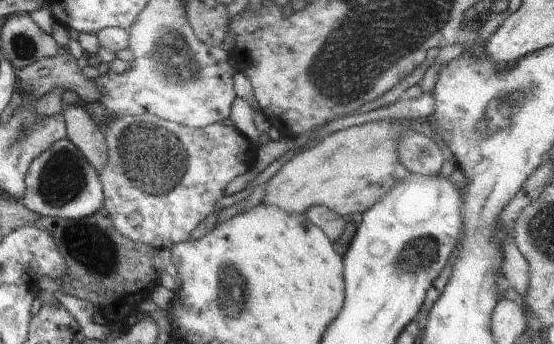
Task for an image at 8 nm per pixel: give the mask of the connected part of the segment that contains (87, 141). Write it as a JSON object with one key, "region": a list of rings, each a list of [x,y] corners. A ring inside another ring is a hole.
{"region":[[[85,104],[68,107],[62,111],[64,115],[67,138],[88,159],[88,162],[98,171],[107,163],[107,146],[105,134],[102,133],[97,124],[94,123]]]}

